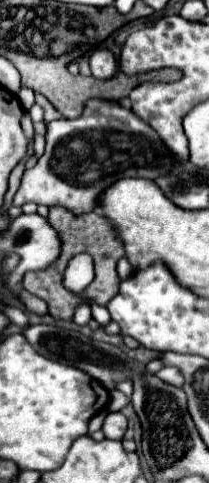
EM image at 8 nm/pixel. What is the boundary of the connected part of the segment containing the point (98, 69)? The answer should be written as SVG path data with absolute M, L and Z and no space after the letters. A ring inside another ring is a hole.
M95 48L89 56L89 66L93 72L93 78L109 80L117 74L117 60L115 56L105 48Z

